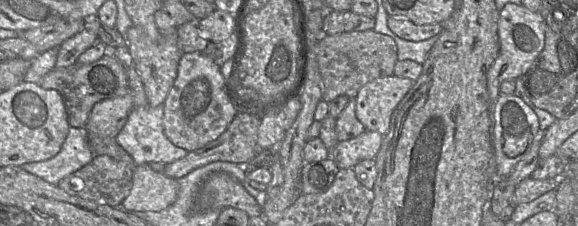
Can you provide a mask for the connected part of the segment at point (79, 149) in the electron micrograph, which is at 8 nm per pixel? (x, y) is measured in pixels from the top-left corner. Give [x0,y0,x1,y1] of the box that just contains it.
[21,127,94,185]

